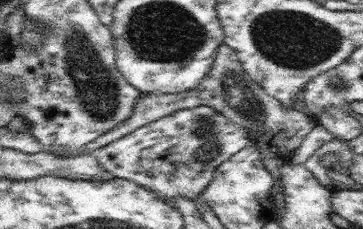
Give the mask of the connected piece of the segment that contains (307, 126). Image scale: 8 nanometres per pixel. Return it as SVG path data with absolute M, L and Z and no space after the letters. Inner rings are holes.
M222 43L218 49L217 56L215 57L212 68L208 72L207 76L204 76L202 83L194 90L188 90L188 92L182 92L182 94L162 94L162 95L141 95L134 105L132 117L125 123L117 126L112 131L107 132L89 142L82 148L75 151L64 150L64 147L54 148L50 146L50 152L56 155L74 154L81 155L86 153L95 153L96 150L101 149L103 146L118 140L130 134L134 130L138 130L142 126L149 123L154 123L156 120L164 116L174 114L174 112L182 109L191 109L200 105L208 105L215 108L222 116L224 116L232 124L238 124L238 126L244 128L246 132L254 136L255 132L259 132L260 135L252 139L253 144L258 144L258 148L264 152L261 154L262 160L274 160L272 164L268 164L268 170L276 181L272 188L272 197L277 212L283 211L284 205L284 193L282 193L281 186L281 168L282 162L286 162L290 156L288 154L294 153L303 138L306 137L318 124L316 118L309 113L304 113L300 108L288 108L282 103L276 101L276 98L268 96L260 84L256 84L242 68L242 63L236 56L236 51L233 48L227 46L226 43ZM277 134L284 134L284 138L279 138ZM278 162L278 164L276 164Z

